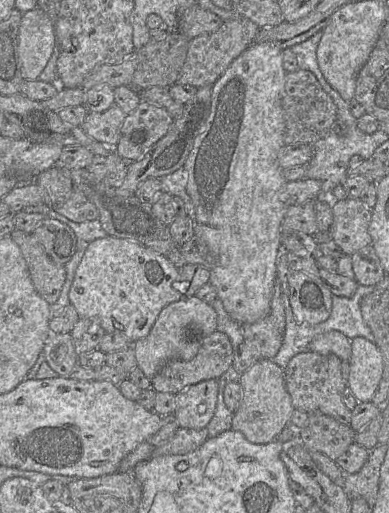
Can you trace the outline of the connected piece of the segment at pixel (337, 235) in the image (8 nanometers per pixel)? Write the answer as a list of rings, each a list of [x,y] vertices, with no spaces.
[[[358,198],[333,201],[333,241],[345,255],[351,257],[356,251],[372,244],[369,234],[372,210]]]

